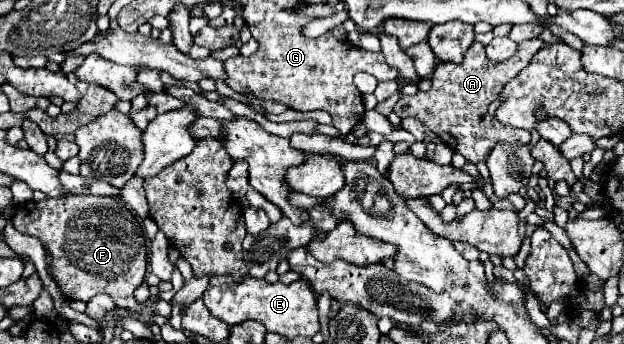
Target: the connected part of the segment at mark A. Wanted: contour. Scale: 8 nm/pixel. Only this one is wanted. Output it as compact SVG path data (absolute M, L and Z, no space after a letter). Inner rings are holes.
M534 38L518 46L518 52L500 64L494 64L486 58L484 46L480 42L474 42L468 52L464 54L464 60L460 64L454 62L442 62L436 66L432 74L432 88L430 92L418 90L414 96L404 96L396 102L394 112L400 118L418 118L422 124L426 124L438 138L448 144L452 150L460 152L468 162L478 164L488 158L490 150L498 142L508 144L528 144L530 132L518 130L514 126L506 126L490 116L488 106L498 98L502 86L510 82L518 72L532 60L532 56L542 48L542 40Z

